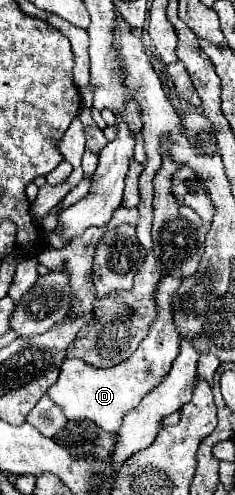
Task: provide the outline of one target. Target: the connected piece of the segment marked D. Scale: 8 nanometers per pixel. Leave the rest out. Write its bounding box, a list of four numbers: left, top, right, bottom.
[48,275,182,433]

